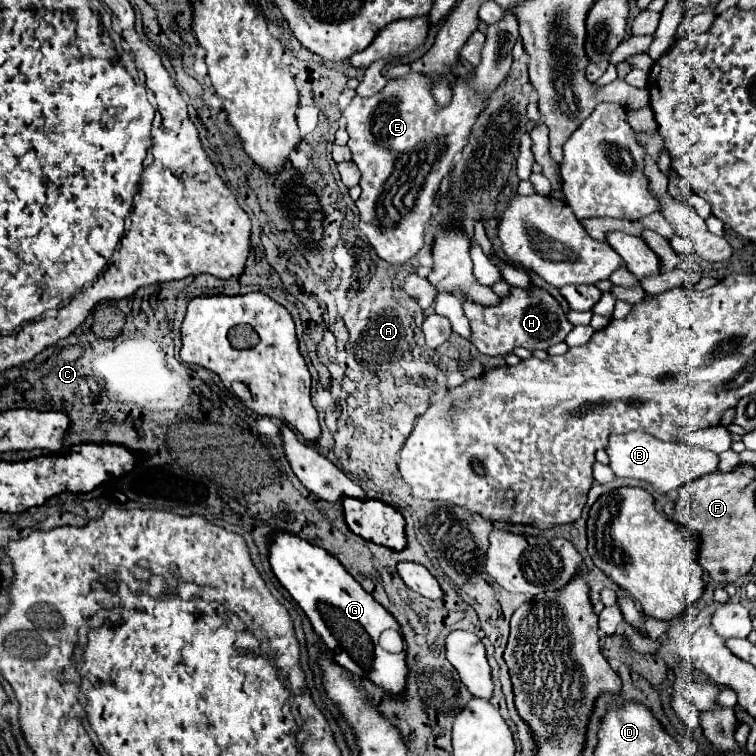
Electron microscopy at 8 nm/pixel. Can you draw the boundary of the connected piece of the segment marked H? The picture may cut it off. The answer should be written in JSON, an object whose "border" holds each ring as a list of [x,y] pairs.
{"border":[[[510,286],[508,296],[500,298],[500,304],[496,306],[480,306],[472,300],[464,298],[464,314],[470,320],[472,336],[470,342],[488,356],[498,354],[510,354],[514,348],[524,346],[528,350],[548,350],[552,344],[558,344],[566,338],[566,334],[572,330],[570,320],[566,318],[564,310],[560,310],[560,304],[554,296],[550,296],[540,286],[530,286],[528,290]]]}

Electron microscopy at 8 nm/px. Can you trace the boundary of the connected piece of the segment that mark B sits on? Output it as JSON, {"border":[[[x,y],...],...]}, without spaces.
{"border":[[[642,430],[610,436],[610,444],[608,444],[606,452],[610,456],[610,468],[614,470],[616,476],[644,480],[662,494],[666,494],[670,490],[678,490],[680,486],[688,484],[690,480],[696,480],[718,468],[716,452],[710,452],[710,450],[704,450],[700,446],[692,446],[686,442],[662,442]]]}

